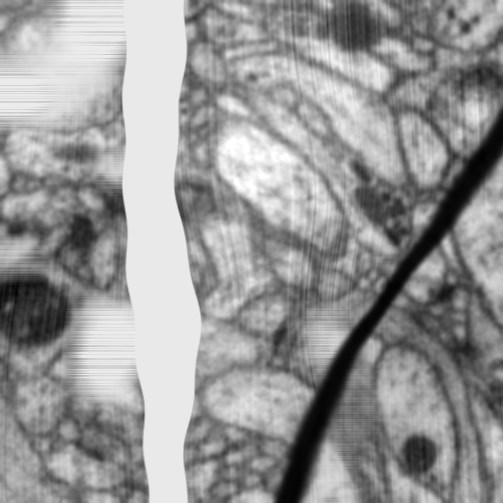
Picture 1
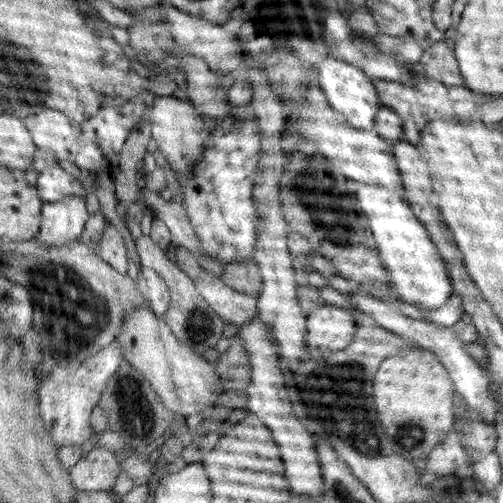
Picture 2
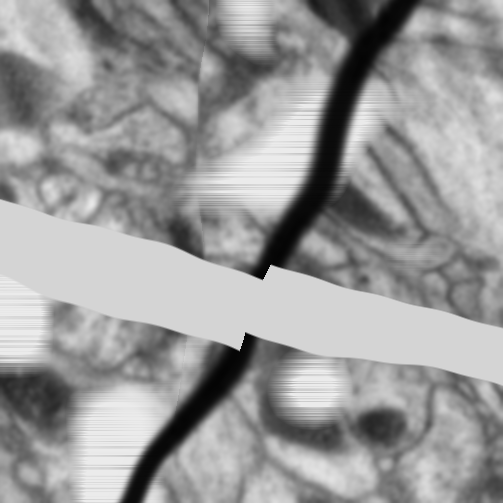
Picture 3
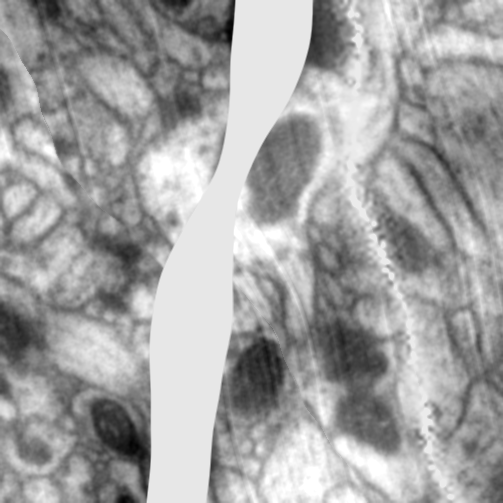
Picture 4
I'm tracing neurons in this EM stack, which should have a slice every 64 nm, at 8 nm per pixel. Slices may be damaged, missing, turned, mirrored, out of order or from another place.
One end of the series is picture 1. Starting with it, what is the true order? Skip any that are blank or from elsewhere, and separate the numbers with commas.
1, 2, 3, 4

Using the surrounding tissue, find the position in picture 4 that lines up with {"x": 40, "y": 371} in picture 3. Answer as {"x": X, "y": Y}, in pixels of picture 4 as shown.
{"x": 9, "y": 306}

